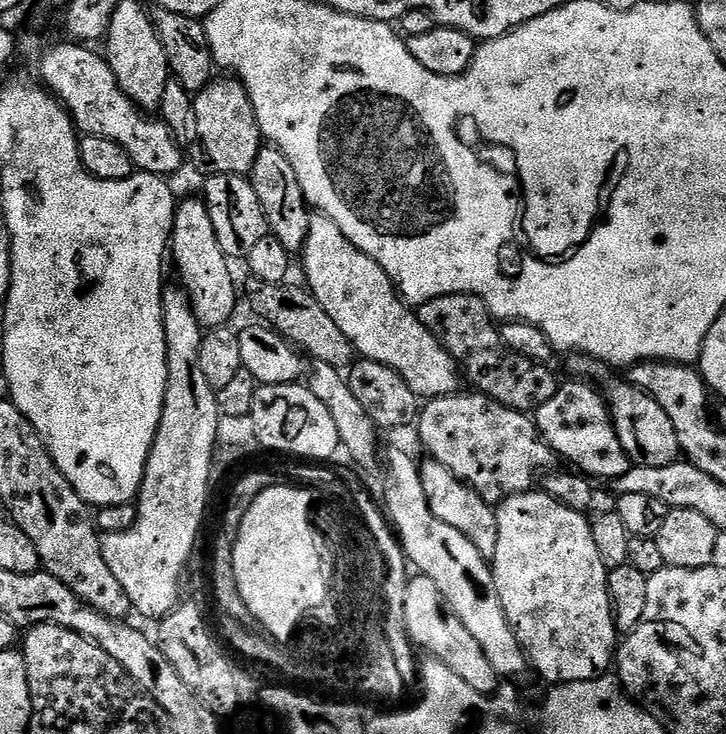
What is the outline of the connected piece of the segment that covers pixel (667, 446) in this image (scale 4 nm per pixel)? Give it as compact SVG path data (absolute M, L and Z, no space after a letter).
M612 380L608 384L606 399L612 425L622 442L622 450L635 466L670 466L682 456L682 432L676 429L672 416L665 405L659 404L643 388L624 380Z

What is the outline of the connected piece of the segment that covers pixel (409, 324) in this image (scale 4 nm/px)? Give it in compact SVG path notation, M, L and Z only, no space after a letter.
M316 214L311 219L310 232L306 234L306 246L302 253L304 276L308 279L306 287L322 306L322 310L326 310L326 314L330 314L330 318L337 324L338 330L342 330L342 334L346 334L353 349L363 359L382 362L382 366L390 366L390 370L402 374L406 386L410 386L410 390L414 390L414 394L418 398L430 401L436 400L439 396L457 395L462 388L460 365L440 345L436 335L430 330L426 330L419 315L396 291L396 286L386 274L386 270L382 270L382 266L378 266L378 262L374 262L374 258L362 254L362 250L358 250L358 246L354 246L354 242L347 240L342 234L342 230L338 230L338 226L334 226L334 222L329 216Z

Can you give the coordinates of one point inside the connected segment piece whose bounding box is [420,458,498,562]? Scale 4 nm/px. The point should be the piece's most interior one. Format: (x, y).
(458, 505)

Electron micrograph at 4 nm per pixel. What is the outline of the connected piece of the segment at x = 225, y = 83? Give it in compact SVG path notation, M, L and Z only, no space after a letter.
M235 78L229 80L213 79L212 83L205 86L201 92L194 96L194 115L198 117L198 138L191 145L190 156L196 159L196 168L204 172L205 177L218 174L234 174L235 176L248 176L252 171L254 162L258 158L262 147L262 137L258 118L254 114L254 106L248 97L248 91L244 85Z

